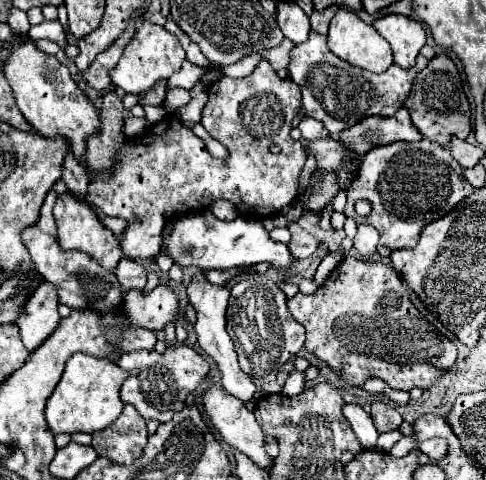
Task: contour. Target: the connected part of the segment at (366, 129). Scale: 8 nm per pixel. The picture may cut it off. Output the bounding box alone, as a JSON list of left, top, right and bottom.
[340,108,422,154]

